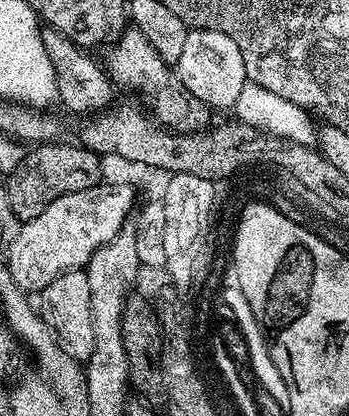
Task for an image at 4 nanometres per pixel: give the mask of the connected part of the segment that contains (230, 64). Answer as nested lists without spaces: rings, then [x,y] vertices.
[[[190,28],[187,40],[181,50],[180,60],[176,65],[178,79],[184,88],[196,100],[200,100],[208,108],[214,106],[218,110],[229,111],[240,97],[240,91],[248,81],[244,68],[244,56],[240,56],[240,48],[236,48],[236,40],[232,36],[224,36],[219,30],[200,30]]]

